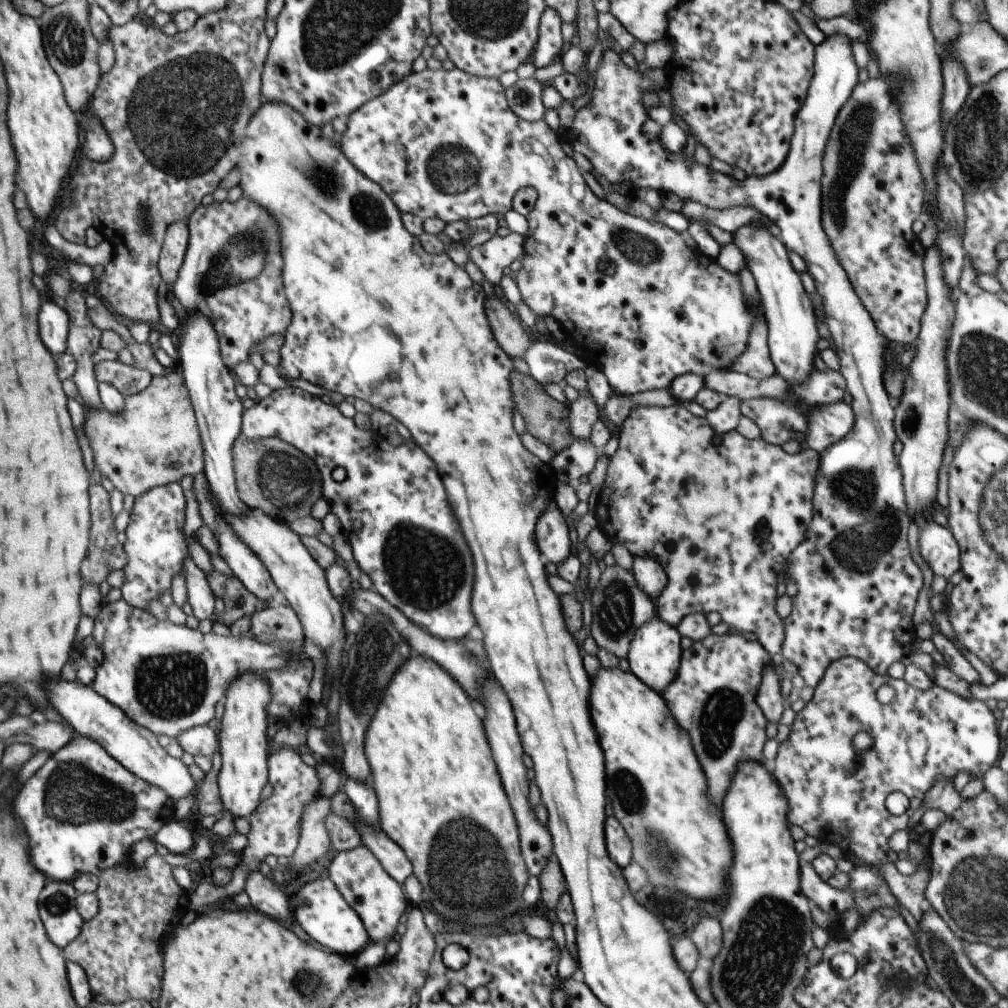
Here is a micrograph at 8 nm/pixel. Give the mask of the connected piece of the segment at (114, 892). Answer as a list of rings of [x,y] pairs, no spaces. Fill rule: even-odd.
[[[158,854],[148,858],[144,868],[129,860],[124,864],[102,870],[99,874],[97,897],[98,914],[82,925],[74,946],[66,950],[66,958],[78,962],[85,970],[94,995],[102,994],[110,1003],[122,1004],[130,999],[159,1000],[163,975],[164,941],[182,924],[190,908],[189,894],[180,887],[172,875],[172,867]]]

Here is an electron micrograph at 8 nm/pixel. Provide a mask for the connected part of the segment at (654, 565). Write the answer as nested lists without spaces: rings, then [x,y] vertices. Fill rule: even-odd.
[[[633,557],[633,560],[632,572],[636,584],[652,600],[656,600],[668,584],[666,571],[652,557]]]

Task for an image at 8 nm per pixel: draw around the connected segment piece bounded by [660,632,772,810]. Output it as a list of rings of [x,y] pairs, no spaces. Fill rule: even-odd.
[[[710,634],[693,646],[682,651],[681,665],[677,677],[666,687],[661,697],[666,701],[676,722],[690,735],[692,746],[696,751],[707,778],[707,797],[722,810],[731,778],[738,765],[744,761],[763,762],[762,748],[767,741],[767,718],[757,705],[755,696],[761,685],[764,665],[771,660],[769,652],[760,641],[749,641],[738,634]]]

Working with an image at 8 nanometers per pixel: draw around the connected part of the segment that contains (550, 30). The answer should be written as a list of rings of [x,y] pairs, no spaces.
[[[546,7],[539,24],[539,37],[530,58],[536,68],[548,66],[558,60],[566,48],[561,31],[563,20],[556,9]]]

